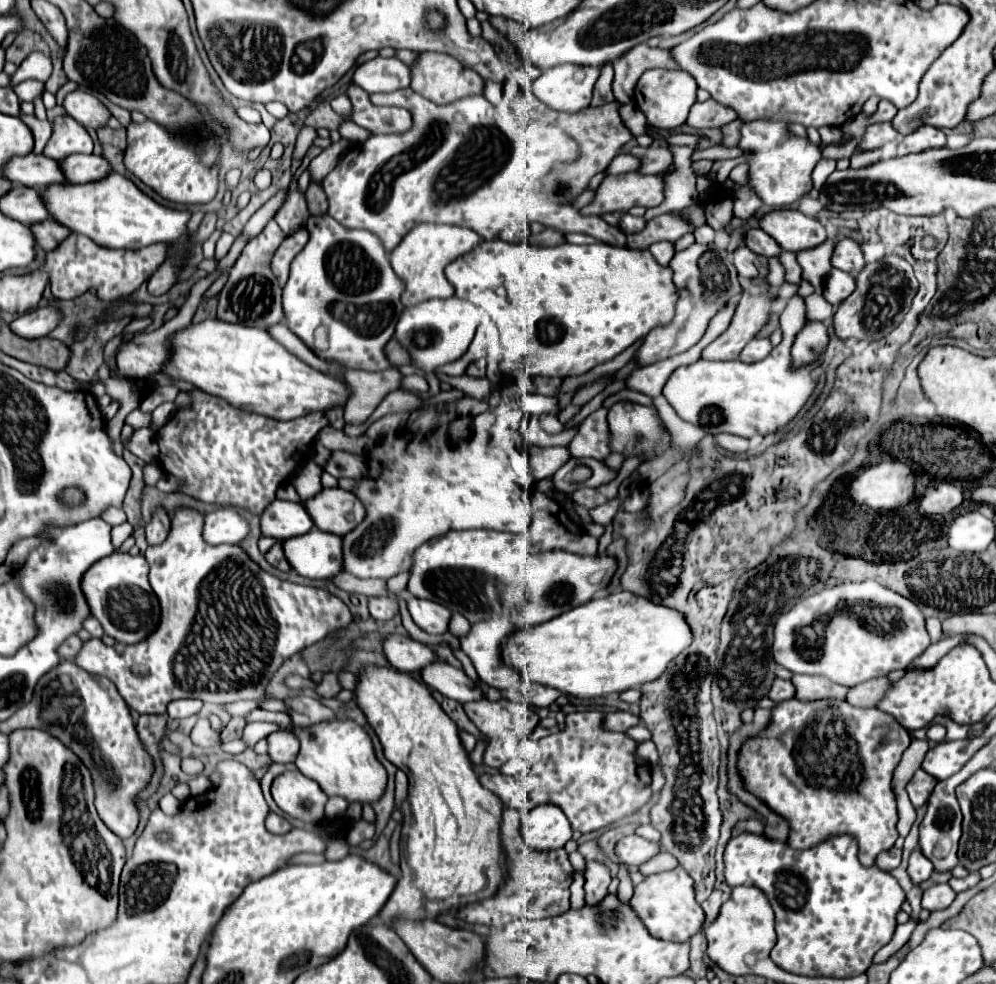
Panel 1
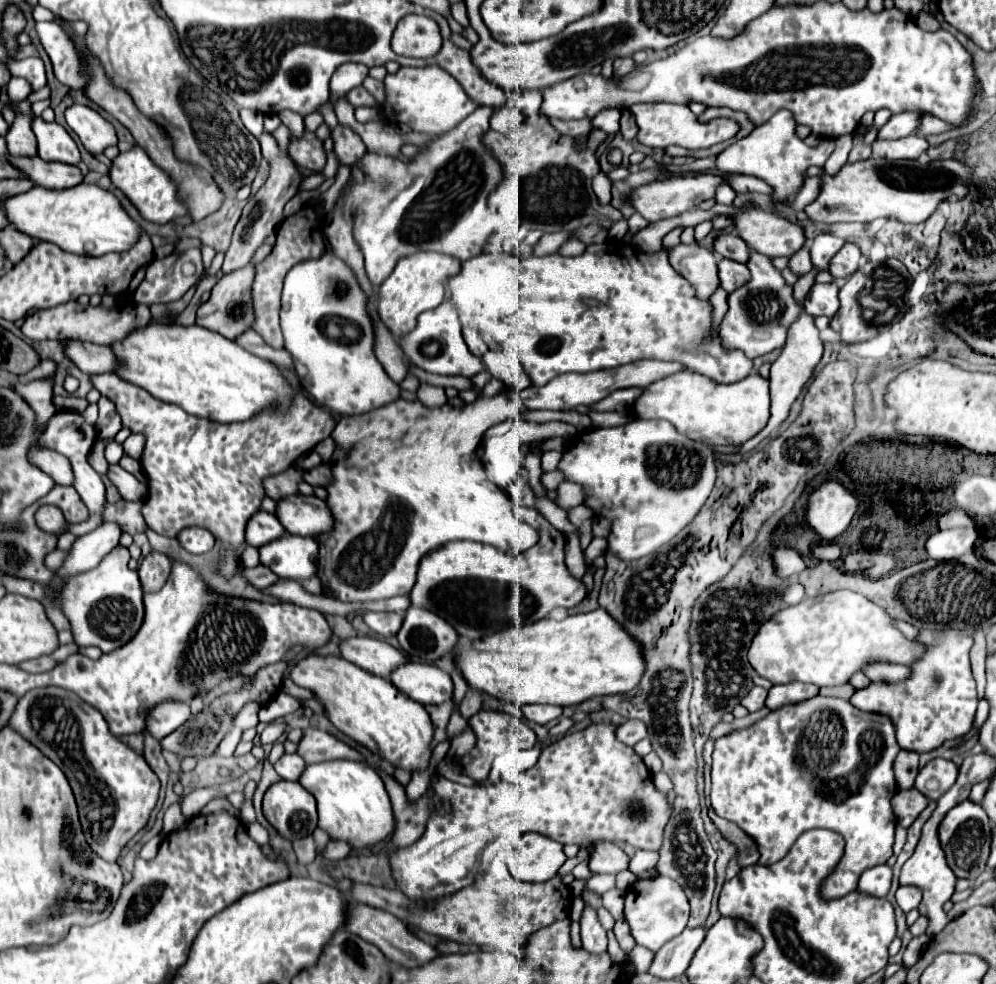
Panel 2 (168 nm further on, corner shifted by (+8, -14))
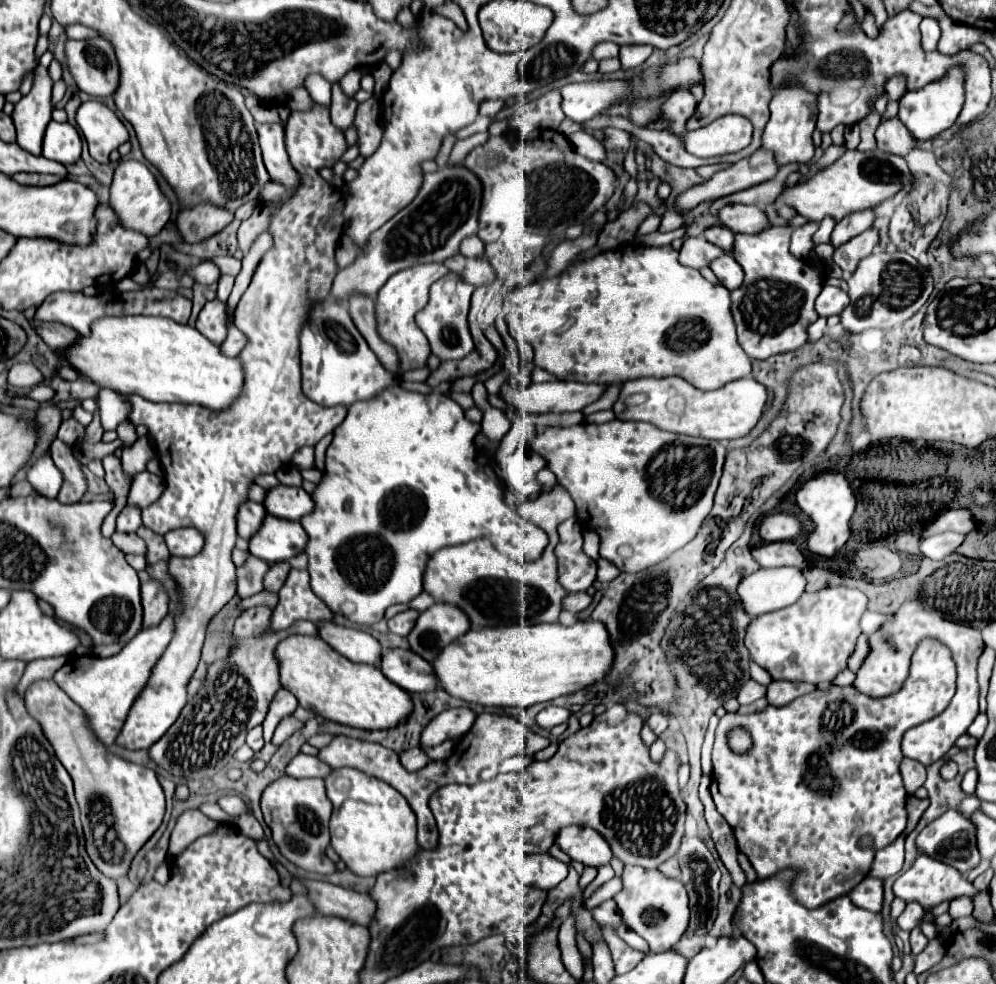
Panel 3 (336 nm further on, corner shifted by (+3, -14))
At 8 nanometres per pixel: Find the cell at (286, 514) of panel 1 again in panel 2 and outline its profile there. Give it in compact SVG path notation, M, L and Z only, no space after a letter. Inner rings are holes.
M258 510L252 518L250 518L250 524L246 526L246 542L250 546L264 546L276 538L280 538L286 530L282 528L282 524L278 522L278 518L270 512L264 512L264 510Z

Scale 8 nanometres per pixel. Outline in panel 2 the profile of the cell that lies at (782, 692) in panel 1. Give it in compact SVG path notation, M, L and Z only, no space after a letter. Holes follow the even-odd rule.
M756 686L756 688L752 688L752 690L742 698L742 706L748 708L748 712L756 712L756 710L764 708L766 696L768 696L768 690Z

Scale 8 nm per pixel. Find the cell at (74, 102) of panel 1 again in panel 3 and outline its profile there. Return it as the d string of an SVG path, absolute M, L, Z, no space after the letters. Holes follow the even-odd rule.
M83 102L77 110L77 126L81 128L89 152L97 162L109 162L111 150L129 140L123 122L101 102Z

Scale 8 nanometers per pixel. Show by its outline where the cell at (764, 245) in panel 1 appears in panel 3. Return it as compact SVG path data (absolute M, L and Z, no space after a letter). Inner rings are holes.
M717 224L717 226L707 228L707 230L705 230L705 238L707 238L711 244L723 248L723 252L733 252L735 234L733 234L729 228L725 228L725 226Z

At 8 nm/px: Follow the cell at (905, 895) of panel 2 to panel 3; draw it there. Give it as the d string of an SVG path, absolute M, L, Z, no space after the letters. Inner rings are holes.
M907 902L905 910L901 912L901 916L897 918L897 924L903 930L913 930L917 926L917 922L923 918L923 908L919 902Z

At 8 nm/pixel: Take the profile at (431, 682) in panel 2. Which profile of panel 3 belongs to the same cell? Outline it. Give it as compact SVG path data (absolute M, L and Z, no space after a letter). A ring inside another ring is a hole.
M395 648L383 652L381 670L393 684L407 692L431 692L439 688L433 666L409 650Z

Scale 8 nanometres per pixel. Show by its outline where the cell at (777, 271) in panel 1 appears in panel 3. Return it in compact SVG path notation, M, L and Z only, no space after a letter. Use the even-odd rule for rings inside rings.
M805 224L801 228L795 228L793 230L793 236L791 236L791 254L799 260L805 260L811 252L811 236L815 232L817 224Z

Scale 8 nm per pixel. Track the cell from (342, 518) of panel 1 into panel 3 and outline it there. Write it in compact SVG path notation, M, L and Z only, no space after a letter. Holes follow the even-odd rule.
M279 484L279 488L271 488L267 492L267 498L263 502L267 512L271 516L299 522L303 516L311 514L315 510L313 498L303 488L291 488Z

